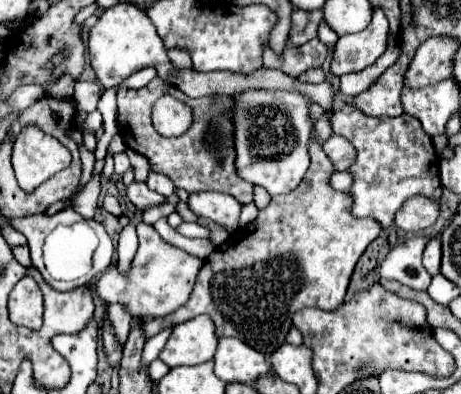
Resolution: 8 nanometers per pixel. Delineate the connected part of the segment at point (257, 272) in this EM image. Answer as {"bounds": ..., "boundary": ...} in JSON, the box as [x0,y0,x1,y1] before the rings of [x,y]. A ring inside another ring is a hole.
{"bounds":[143,129,381,357],"boundary":[[[315,129],[311,131],[309,153],[311,165],[299,187],[287,195],[271,197],[269,205],[259,211],[253,223],[235,231],[227,243],[219,245],[205,259],[197,275],[197,285],[191,293],[191,299],[181,309],[177,309],[167,317],[143,321],[143,333],[147,339],[151,339],[153,335],[161,333],[167,327],[175,327],[183,321],[189,321],[191,317],[207,315],[211,317],[211,321],[215,321],[215,331],[221,337],[237,337],[243,343],[251,345],[253,349],[259,349],[263,355],[271,357],[271,353],[285,343],[285,337],[291,329],[291,317],[295,315],[295,311],[305,307],[331,311],[343,303],[353,267],[361,257],[361,253],[365,251],[365,247],[379,235],[381,227],[379,223],[375,223],[375,219],[355,219],[351,215],[349,195],[333,191],[329,187],[329,177],[335,169],[327,159],[327,155],[323,153]]]}

